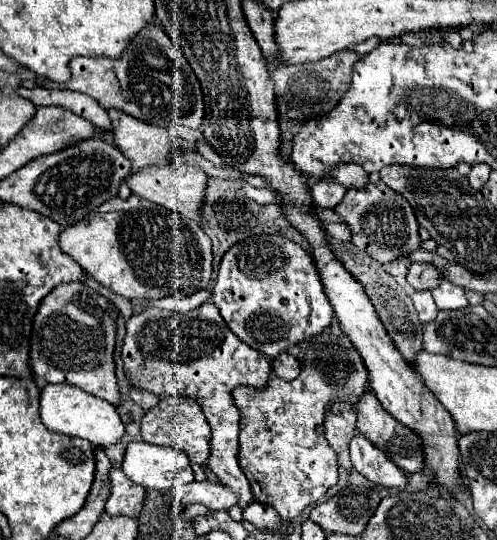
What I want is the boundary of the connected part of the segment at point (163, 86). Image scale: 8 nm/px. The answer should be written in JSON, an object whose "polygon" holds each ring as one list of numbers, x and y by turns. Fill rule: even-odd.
{"polygon":[[156,16,128,42,120,58,78,56,70,62,70,74,68,90,92,96,102,108,118,108,138,120,162,128,170,128,174,124,200,128,202,124,204,100,200,82]]}

